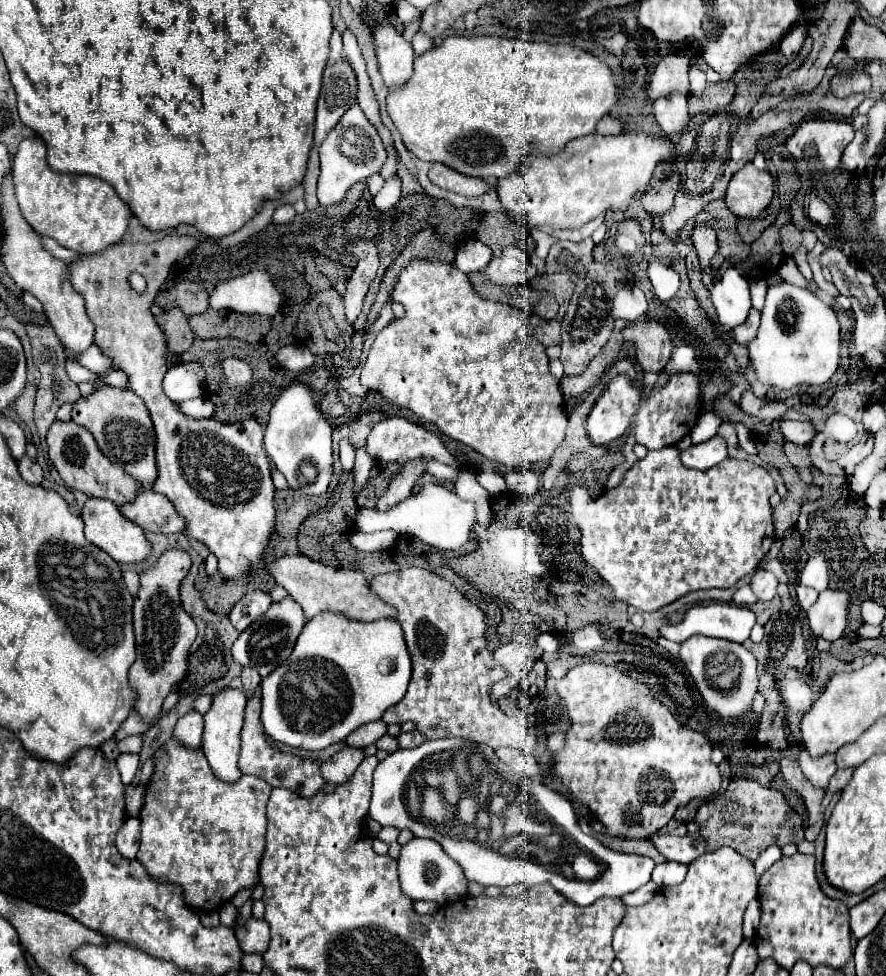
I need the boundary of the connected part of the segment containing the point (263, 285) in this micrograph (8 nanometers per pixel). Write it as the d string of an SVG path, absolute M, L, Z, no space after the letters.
M266 271L220 281L208 295L210 309L230 309L238 313L260 313L274 317L280 309L280 293Z

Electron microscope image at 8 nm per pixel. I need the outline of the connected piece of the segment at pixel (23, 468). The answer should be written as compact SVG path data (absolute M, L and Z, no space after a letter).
M24 457L24 459L18 461L18 471L20 471L22 479L26 483L30 483L30 485L40 485L42 479L44 479L44 473L42 473L40 465L36 461L28 459L28 457Z

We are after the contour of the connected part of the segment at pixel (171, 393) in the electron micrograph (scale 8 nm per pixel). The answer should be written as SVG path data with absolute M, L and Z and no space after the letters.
M180 363L172 369L162 379L162 389L166 397L174 403L186 401L186 399L196 399L202 395L206 373L198 363Z

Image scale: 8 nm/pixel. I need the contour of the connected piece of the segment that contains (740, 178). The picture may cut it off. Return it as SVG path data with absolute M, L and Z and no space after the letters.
M746 163L738 173L732 175L728 193L724 197L728 209L736 217L758 217L772 201L774 179L764 169L756 169L752 163Z

